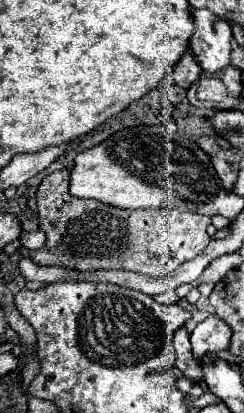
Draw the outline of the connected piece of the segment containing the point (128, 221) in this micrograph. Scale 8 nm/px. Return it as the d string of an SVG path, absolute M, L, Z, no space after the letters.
M67 170L49 174L37 188L37 214L39 228L47 234L43 248L29 252L31 260L41 266L61 266L67 270L131 270L151 278L169 276L171 270L181 266L187 260L193 260L209 244L207 226L211 218L195 212L181 212L177 208L141 208L141 210L121 210L107 206L97 200L83 200L69 194Z

